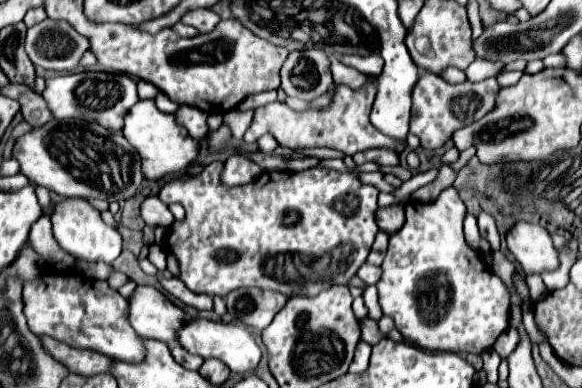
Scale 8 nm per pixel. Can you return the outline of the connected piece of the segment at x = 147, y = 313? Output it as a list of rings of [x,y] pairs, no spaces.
[[[138,286],[130,300],[130,324],[148,340],[176,344],[180,330],[188,324],[188,314],[172,304],[152,286]]]

